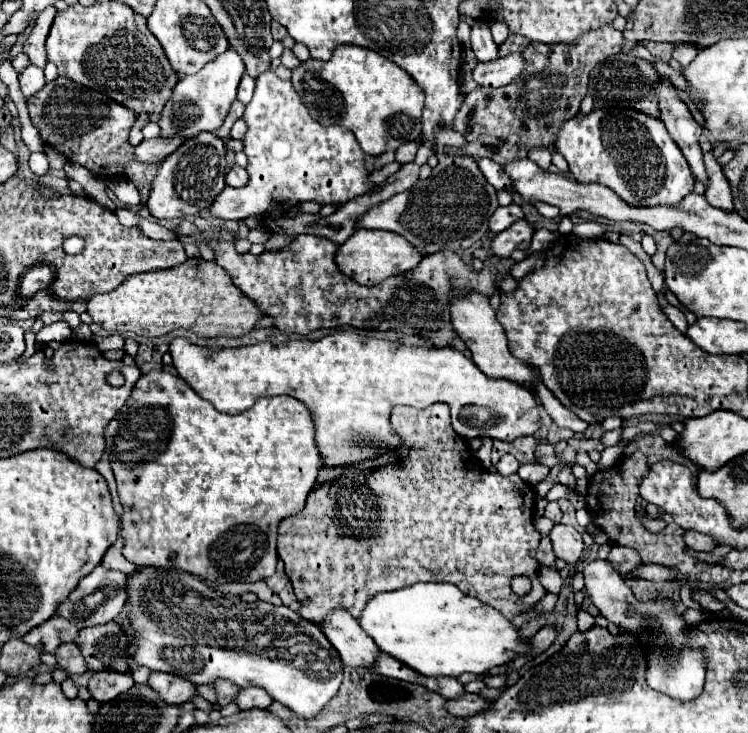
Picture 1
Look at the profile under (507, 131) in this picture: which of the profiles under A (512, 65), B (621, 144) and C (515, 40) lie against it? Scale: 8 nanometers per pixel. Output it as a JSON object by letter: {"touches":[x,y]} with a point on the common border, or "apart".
{"A":{"touches":[513,79]},"B":{"touches":[560,128]},"C":{"touches":[525,47]}}

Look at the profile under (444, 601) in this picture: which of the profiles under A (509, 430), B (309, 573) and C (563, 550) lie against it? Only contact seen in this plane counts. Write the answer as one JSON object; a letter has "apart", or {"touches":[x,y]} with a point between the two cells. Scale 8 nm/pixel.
{"A":"apart","B":{"touches":[439,581]},"C":"apart"}

